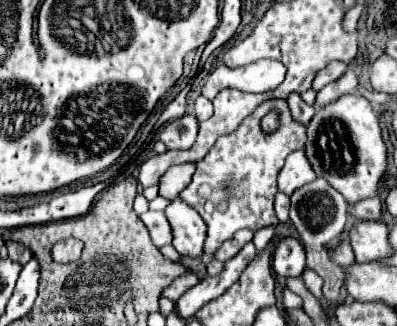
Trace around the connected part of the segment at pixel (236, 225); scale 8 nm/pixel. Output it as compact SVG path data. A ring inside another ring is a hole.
M269 99L269 101L263 101L247 119L243 119L243 123L231 135L219 137L215 141L215 145L211 147L211 151L207 153L207 157L197 161L197 171L195 171L191 183L179 193L179 197L187 205L191 205L209 227L207 239L205 239L205 253L207 255L213 255L217 251L217 247L223 241L231 239L233 233L239 229L259 231L263 227L277 227L279 225L279 219L273 211L273 199L277 193L277 173L281 171L285 157L297 149L305 149L305 143L307 143L305 127L291 119L287 101L285 99ZM271 111L279 111L279 131L273 131L271 135L267 135L261 127L261 119Z

